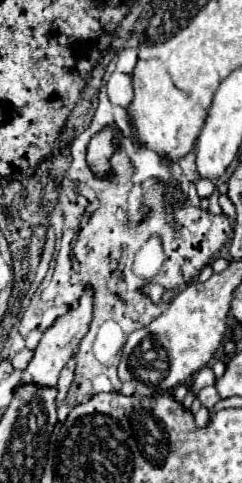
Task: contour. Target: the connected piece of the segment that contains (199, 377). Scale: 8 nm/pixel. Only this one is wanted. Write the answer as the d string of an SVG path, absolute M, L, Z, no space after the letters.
M202 367L196 375L194 375L194 393L198 393L202 387L206 385L216 385L216 375L212 371L212 367Z

